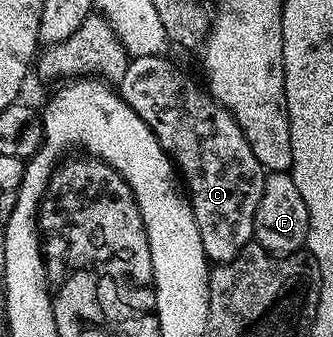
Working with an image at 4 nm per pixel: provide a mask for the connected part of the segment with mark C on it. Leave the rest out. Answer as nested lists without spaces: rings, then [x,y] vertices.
[[[160,56],[132,58],[119,82],[119,96],[151,127],[155,139],[159,139],[163,151],[173,162],[187,190],[205,256],[210,262],[225,265],[254,240],[253,224],[267,173],[259,159],[255,159],[249,140],[235,118],[183,70],[161,60],[165,59]]]

